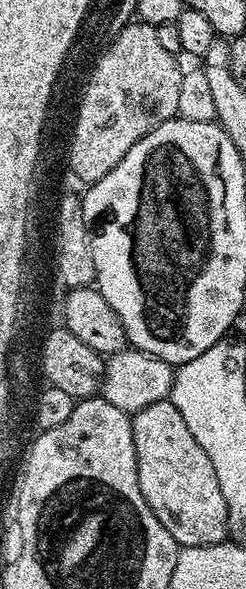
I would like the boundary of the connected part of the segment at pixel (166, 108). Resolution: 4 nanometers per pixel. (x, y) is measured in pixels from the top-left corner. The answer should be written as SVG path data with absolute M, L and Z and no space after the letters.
M143 22L126 23L123 36L101 61L84 97L75 144L72 144L72 164L83 176L86 185L98 182L126 158L126 150L134 146L150 130L173 119L178 110L178 93L182 87L182 65L170 50L165 50L155 27Z

